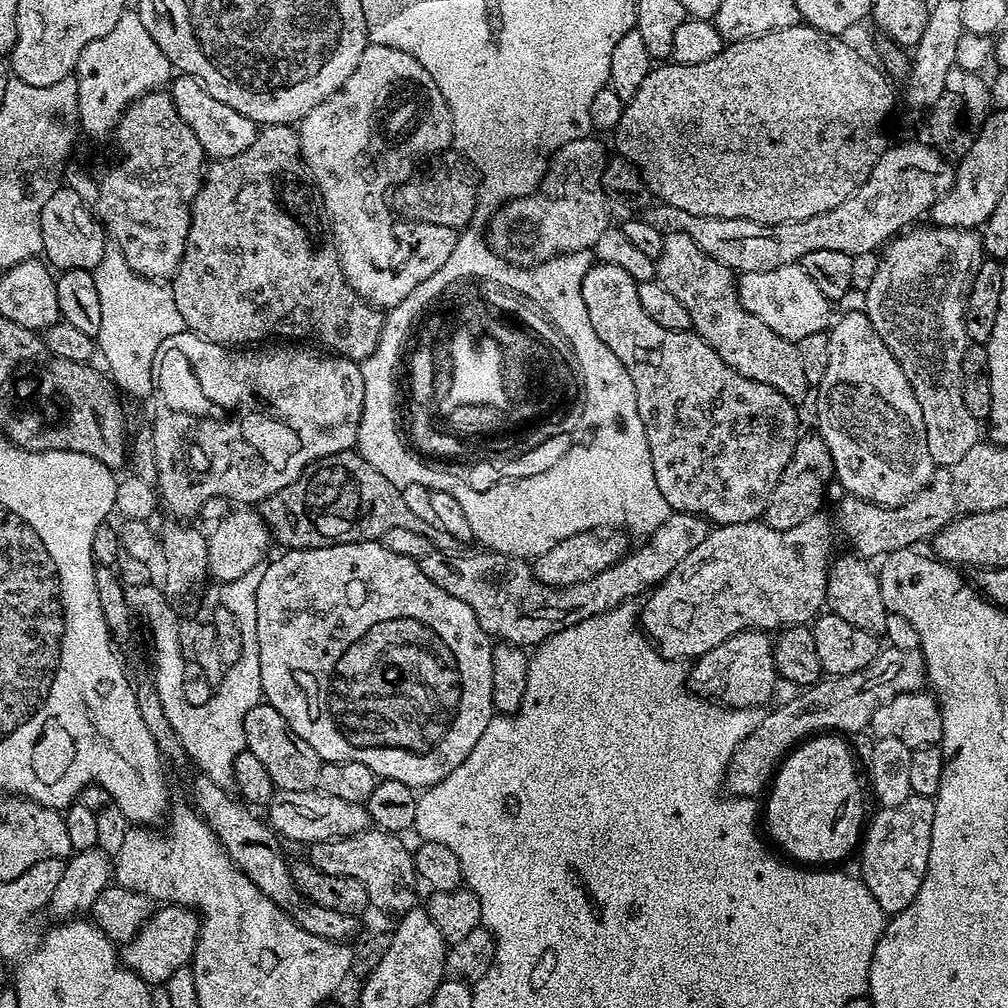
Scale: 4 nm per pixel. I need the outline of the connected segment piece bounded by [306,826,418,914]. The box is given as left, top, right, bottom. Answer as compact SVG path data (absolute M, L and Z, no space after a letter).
M369 826L353 836L343 836L337 840L327 840L313 844L307 849L307 863L313 864L322 874L338 874L358 878L366 886L369 905L380 912L403 914L417 907L416 862L410 848L403 844L401 837L394 832L381 832Z

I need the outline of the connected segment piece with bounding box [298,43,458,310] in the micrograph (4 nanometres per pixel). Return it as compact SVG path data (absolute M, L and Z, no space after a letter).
M369 43L368 49L362 54L362 62L358 62L358 66L354 66L354 74L350 74L350 78L346 78L342 87L334 94L330 94L330 98L326 98L321 104L314 106L314 110L310 110L310 114L306 114L298 124L300 156L304 159L304 165L307 166L308 171L311 172L321 198L324 199L324 208L328 211L328 223L332 225L332 237L336 239L336 249L340 255L340 265L344 271L344 277L348 279L348 284L367 304L373 304L375 308L381 310L398 306L398 302L402 302L402 298L406 298L406 294L410 294L410 290L414 290L414 286L418 286L418 282L426 282L426 278L430 278L430 274L434 274L434 270L439 270L446 263L446 258L450 258L450 254L456 248L457 229L417 220L400 220L394 214L388 215L387 208L384 208L383 187L408 175L408 169L412 168L412 163L417 158L417 156L384 156L384 136L400 134L404 126L412 126L418 120L432 120L432 148L440 148L440 144L453 144L450 106L446 106L446 98L442 98L442 90L438 90L438 86L434 86L434 78L430 78L430 74L426 74L426 70L422 70L422 62L418 62L418 58L406 54L406 50L394 50L394 46Z

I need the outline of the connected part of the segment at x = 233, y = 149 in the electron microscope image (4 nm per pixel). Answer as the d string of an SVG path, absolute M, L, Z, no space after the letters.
M177 75L171 81L170 95L178 114L182 114L182 122L186 122L186 126L194 130L194 138L202 142L205 157L212 160L234 158L234 154L242 154L242 150L254 143L258 125L246 118L246 114L238 114L238 110L226 106L226 102L218 102L218 98L208 93L203 84L193 76Z

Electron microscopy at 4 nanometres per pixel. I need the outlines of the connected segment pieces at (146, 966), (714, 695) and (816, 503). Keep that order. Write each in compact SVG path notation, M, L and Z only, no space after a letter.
M181 904L157 907L148 922L140 927L138 934L134 934L134 938L123 945L124 967L138 974L138 978L142 978L150 986L164 986L176 970L191 965L200 937L200 922L197 913Z
M764 630L739 632L726 638L722 646L714 646L714 650L696 657L690 668L691 691L713 702L723 702L730 708L761 706L774 696L778 688L773 643L773 637Z
M818 434L801 435L790 462L786 462L786 470L782 470L778 486L774 486L774 494L770 494L770 502L762 517L764 523L776 530L790 530L806 522L806 518L817 515L823 509L820 507L824 504L824 491L833 480L832 459L824 439Z

